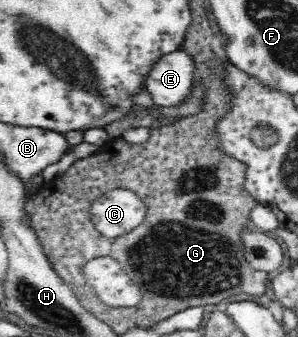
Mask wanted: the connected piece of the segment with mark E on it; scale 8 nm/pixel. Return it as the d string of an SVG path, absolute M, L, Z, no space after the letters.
M182 50L158 57L150 73L142 79L142 89L152 98L155 107L170 107L184 101L194 89L192 56Z

